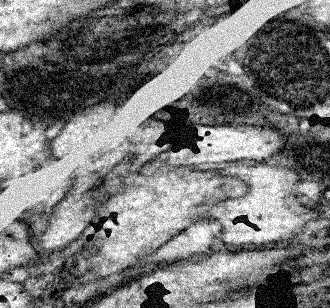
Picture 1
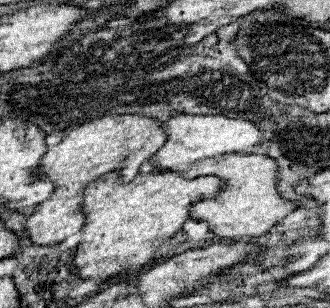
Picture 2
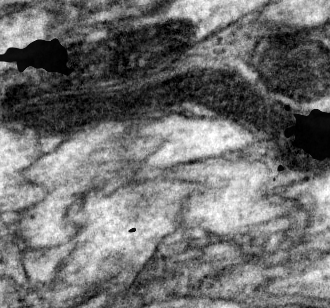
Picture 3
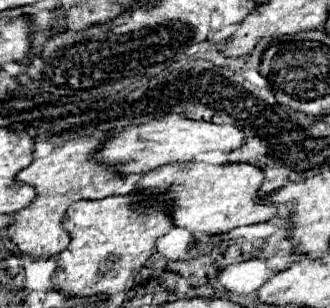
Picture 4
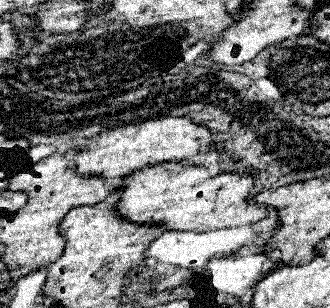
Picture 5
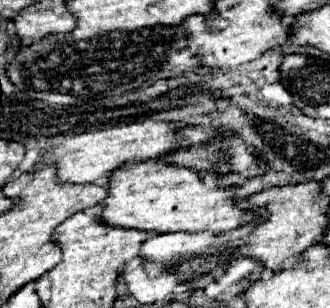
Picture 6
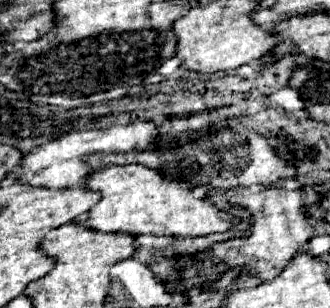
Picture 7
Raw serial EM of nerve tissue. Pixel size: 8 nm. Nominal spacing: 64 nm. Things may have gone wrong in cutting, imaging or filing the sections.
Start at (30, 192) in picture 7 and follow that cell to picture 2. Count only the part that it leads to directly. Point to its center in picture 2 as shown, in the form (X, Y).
(121, 144)

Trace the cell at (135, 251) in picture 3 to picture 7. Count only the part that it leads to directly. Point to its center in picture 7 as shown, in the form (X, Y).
(73, 294)

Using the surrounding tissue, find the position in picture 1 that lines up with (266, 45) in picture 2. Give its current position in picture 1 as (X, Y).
(273, 55)

